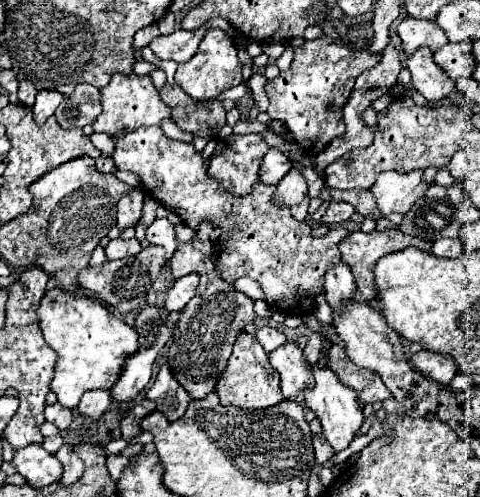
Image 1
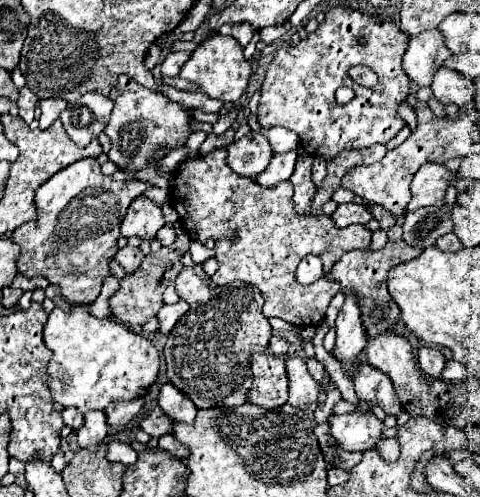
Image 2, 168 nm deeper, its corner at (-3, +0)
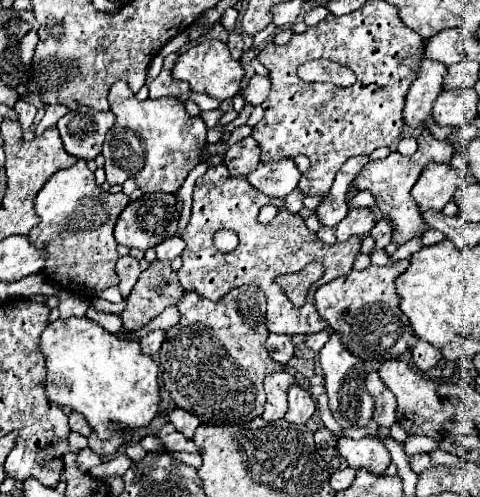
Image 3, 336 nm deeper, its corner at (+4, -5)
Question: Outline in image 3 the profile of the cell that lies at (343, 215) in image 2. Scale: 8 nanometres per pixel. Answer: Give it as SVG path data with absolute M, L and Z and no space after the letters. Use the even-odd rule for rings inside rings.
M350 208L346 218L332 226L332 228L326 228L322 226L318 230L318 238L326 244L336 244L336 242L344 242L352 236L368 236L370 230L374 228L376 224L376 216L370 208Z

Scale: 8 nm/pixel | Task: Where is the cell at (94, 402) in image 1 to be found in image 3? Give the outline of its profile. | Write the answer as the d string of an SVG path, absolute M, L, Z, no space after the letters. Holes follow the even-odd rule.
M84 448L84 450L80 450L80 452L78 452L76 464L78 464L78 468L80 468L80 470L88 472L92 466L98 466L98 464L102 464L102 458L100 458L98 454L94 454L92 450Z

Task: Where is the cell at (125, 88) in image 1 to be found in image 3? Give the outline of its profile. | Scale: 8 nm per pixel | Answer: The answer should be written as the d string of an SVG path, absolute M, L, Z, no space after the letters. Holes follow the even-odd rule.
M116 82L110 88L108 102L110 102L110 110L116 116L116 124L112 126L112 130L108 130L104 150L102 150L102 156L106 158L106 164L104 164L106 182L110 186L114 186L114 184L124 184L128 178L132 178L142 192L162 192L164 190L166 194L176 194L180 190L180 186L184 184L188 172L196 164L202 162L200 154L202 154L202 148L206 146L204 120L200 116L190 116L186 112L184 102L180 102L178 98L158 98L158 100L148 98L144 102L138 102L126 82Z

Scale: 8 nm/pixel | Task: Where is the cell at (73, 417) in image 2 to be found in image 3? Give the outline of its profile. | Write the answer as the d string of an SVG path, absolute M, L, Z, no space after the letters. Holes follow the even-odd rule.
M72 412L72 414L70 414L70 428L72 428L74 432L82 434L82 436L90 436L90 434L92 434L90 424L86 422L84 414L80 414L80 412Z

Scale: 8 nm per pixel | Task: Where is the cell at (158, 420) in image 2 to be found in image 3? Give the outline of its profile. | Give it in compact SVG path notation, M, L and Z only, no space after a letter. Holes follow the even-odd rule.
M170 422L156 436L162 440L162 444L166 446L168 452L194 452L194 454L200 454L202 452L192 440L184 438Z

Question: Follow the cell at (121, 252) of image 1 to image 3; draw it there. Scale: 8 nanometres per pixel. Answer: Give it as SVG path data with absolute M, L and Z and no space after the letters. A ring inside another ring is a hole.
M132 256L118 258L118 262L116 262L116 274L120 278L120 284L118 286L120 286L120 292L122 292L124 298L128 298L128 294L134 288L140 272L142 270L140 270L140 264L138 264L136 258L132 258Z

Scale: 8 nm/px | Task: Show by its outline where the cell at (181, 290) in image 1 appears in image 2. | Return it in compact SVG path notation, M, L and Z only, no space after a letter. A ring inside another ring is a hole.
M179 301L179 303L173 303L173 305L163 305L161 311L157 313L157 319L159 319L159 331L161 333L169 333L173 329L173 325L177 323L177 319L187 313L189 305L187 301Z

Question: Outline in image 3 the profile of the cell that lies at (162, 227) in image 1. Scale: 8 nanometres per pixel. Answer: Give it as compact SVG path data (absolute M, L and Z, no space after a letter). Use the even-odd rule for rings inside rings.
M172 236L172 238L164 240L160 246L156 246L156 254L158 254L160 260L174 260L174 258L178 258L178 256L182 254L184 246L186 246L186 244L184 244L182 238Z

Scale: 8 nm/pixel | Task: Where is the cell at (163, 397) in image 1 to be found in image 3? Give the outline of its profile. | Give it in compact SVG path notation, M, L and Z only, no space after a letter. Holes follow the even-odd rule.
M176 408L176 410L170 412L170 422L172 422L174 428L176 428L178 432L182 432L188 440L194 438L196 428L200 426L200 420L198 420L196 416L192 416L192 414L188 414L186 410L180 410L180 408Z

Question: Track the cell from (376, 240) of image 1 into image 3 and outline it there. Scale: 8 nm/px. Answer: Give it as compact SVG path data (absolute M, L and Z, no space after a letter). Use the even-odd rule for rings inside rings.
M400 260L392 266L370 266L362 272L348 272L344 278L336 278L316 290L316 310L318 314L328 322L328 326L342 336L342 344L346 350L350 350L354 356L368 360L368 362L384 362L384 360L396 360L400 358L408 348L410 340L414 336L408 318L400 312L400 296L396 294L394 280L408 268L408 260Z

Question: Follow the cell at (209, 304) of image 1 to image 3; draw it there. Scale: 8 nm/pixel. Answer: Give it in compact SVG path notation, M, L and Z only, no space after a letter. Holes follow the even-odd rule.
M240 286L234 290L234 310L218 310L216 302L202 298L200 294L186 292L180 300L180 322L166 332L164 346L158 354L162 380L166 390L178 408L198 416L202 424L220 426L220 424L246 424L264 414L264 378L274 372L282 372L282 364L274 362L266 350L266 296L260 288Z

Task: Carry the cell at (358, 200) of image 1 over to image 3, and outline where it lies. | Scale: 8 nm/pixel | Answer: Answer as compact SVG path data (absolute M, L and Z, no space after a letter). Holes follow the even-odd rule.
M378 220L376 226L372 228L370 236L372 236L374 242L376 242L376 250L382 250L382 248L386 248L386 246L390 244L390 240L392 240L392 230L390 230L390 226L388 226L386 220Z

